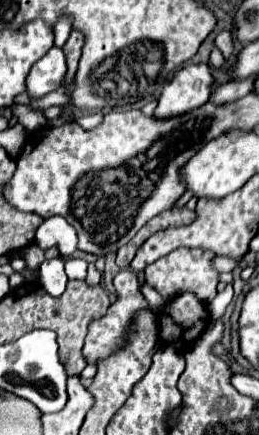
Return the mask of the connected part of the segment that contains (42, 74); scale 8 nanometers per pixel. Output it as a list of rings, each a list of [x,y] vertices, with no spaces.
[[[52,48],[48,54],[36,62],[28,74],[26,86],[32,98],[42,98],[44,94],[56,90],[66,76],[66,54],[62,48]]]

